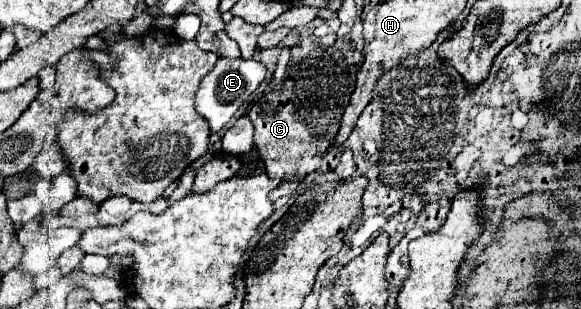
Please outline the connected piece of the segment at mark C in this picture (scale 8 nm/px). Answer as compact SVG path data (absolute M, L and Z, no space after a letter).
M307 36L291 48L283 88L265 94L247 110L247 116L255 128L253 146L257 148L271 180L303 180L321 166L323 156L327 154L341 126L341 118L353 94L361 64L363 54L347 36Z

